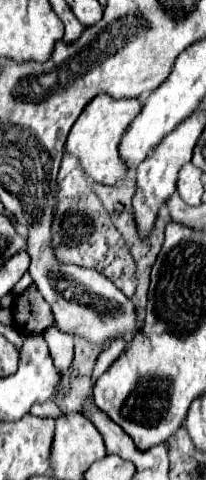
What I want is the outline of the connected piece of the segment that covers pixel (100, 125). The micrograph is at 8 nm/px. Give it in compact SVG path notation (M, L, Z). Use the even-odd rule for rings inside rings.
M98 95L98 97L94 97L94 101L90 101L90 105L86 105L82 115L70 129L70 135L66 141L66 151L80 159L86 175L92 181L102 183L102 185L116 185L118 181L128 177L130 167L126 167L126 163L122 161L118 147L120 147L120 139L126 133L130 121L134 121L134 117L140 111L142 111L142 101L126 99L126 97L114 99L110 95Z

